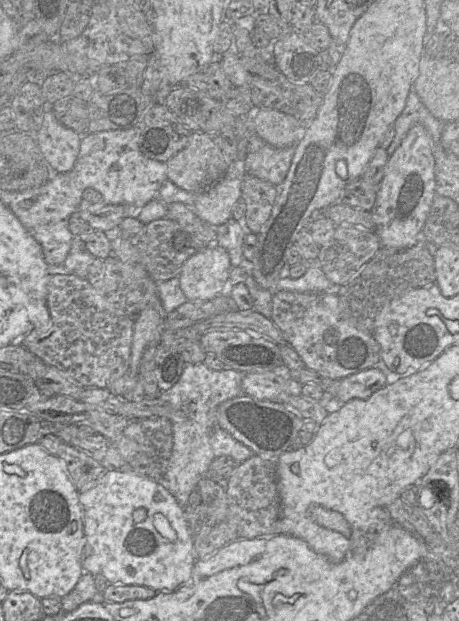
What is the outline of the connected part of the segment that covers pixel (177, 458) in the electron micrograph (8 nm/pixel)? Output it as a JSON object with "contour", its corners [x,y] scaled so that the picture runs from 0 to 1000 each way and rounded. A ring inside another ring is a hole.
{"contour":[[[444,583],[403,586],[386,617],[366,630],[353,631],[344,643],[366,647],[377,655],[379,717],[364,747],[359,768],[342,775],[357,783],[397,815],[410,813],[414,794],[429,787],[431,776],[453,768],[468,778],[495,784],[495,771],[455,762],[455,752],[477,734],[499,734],[525,746],[553,733],[538,718],[512,709],[501,699],[473,686],[453,683],[453,665],[471,660],[486,647],[525,638],[527,612],[534,602],[505,594],[466,597]]]}

